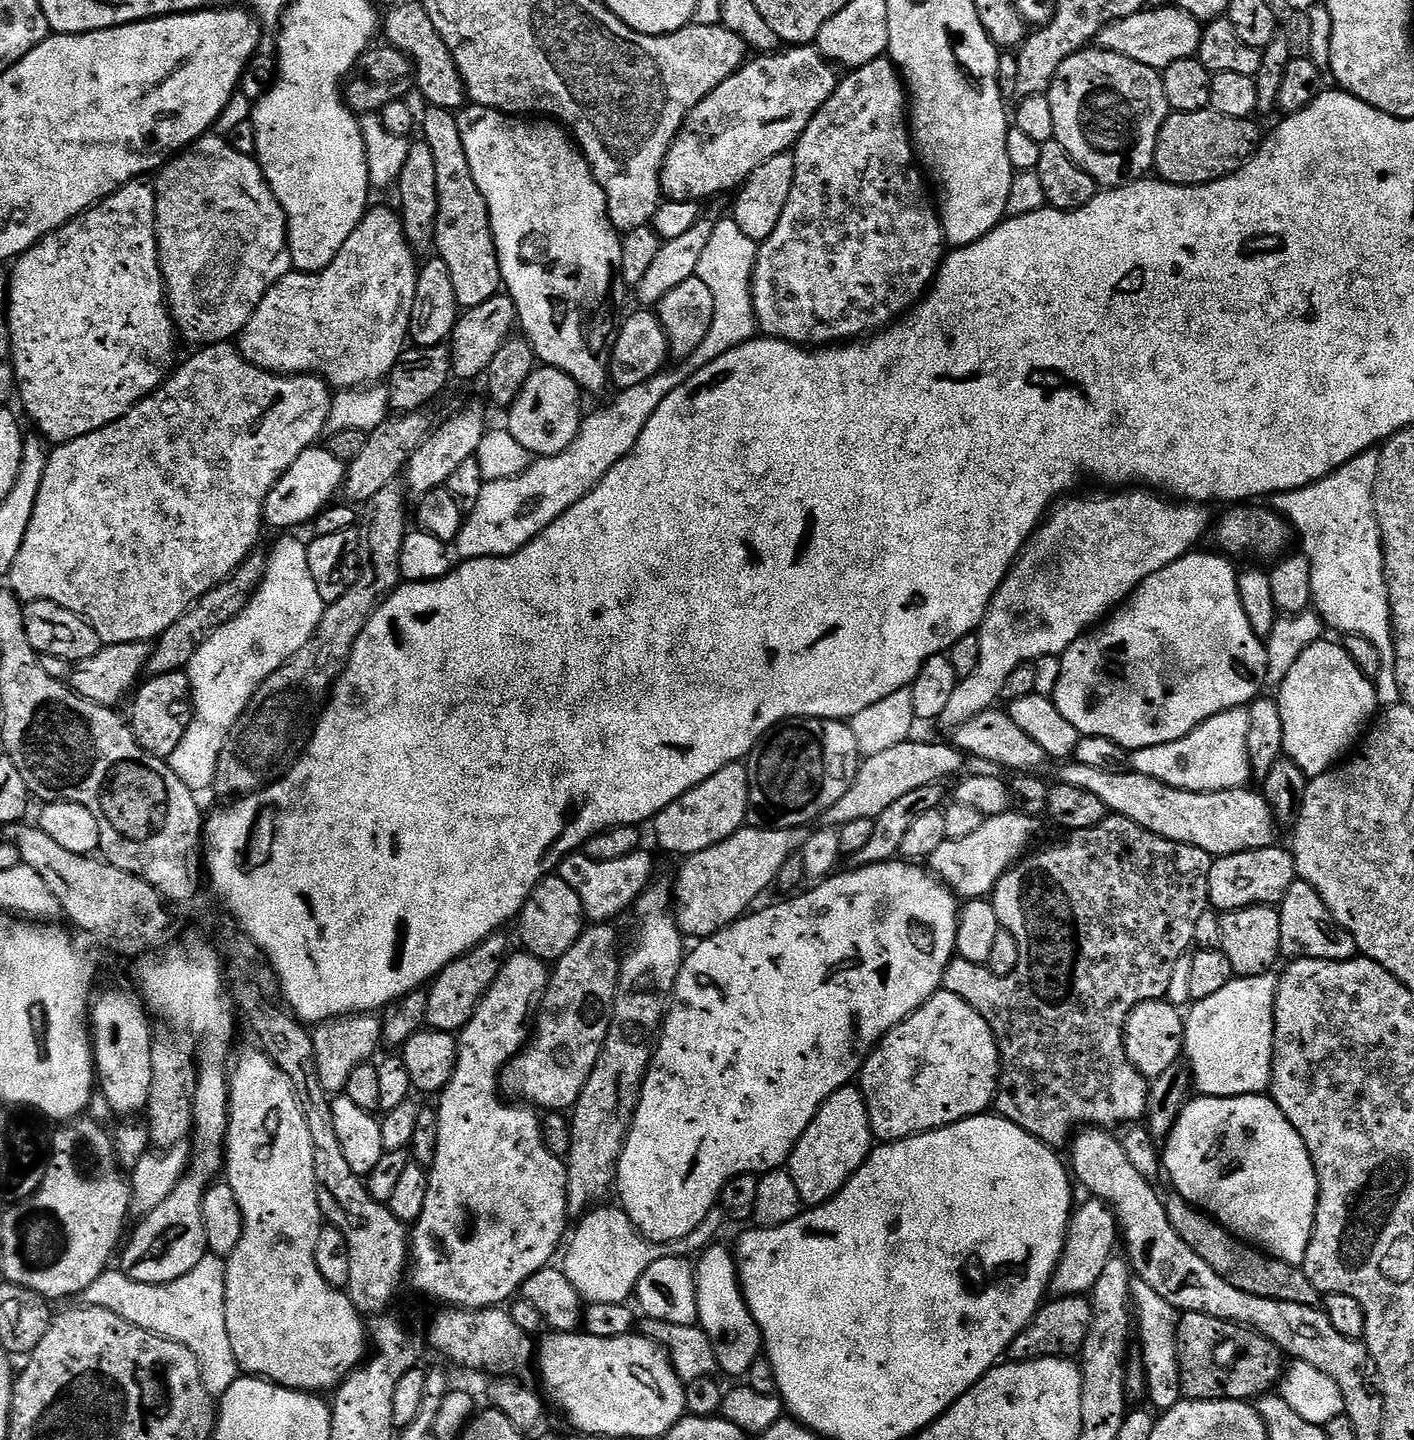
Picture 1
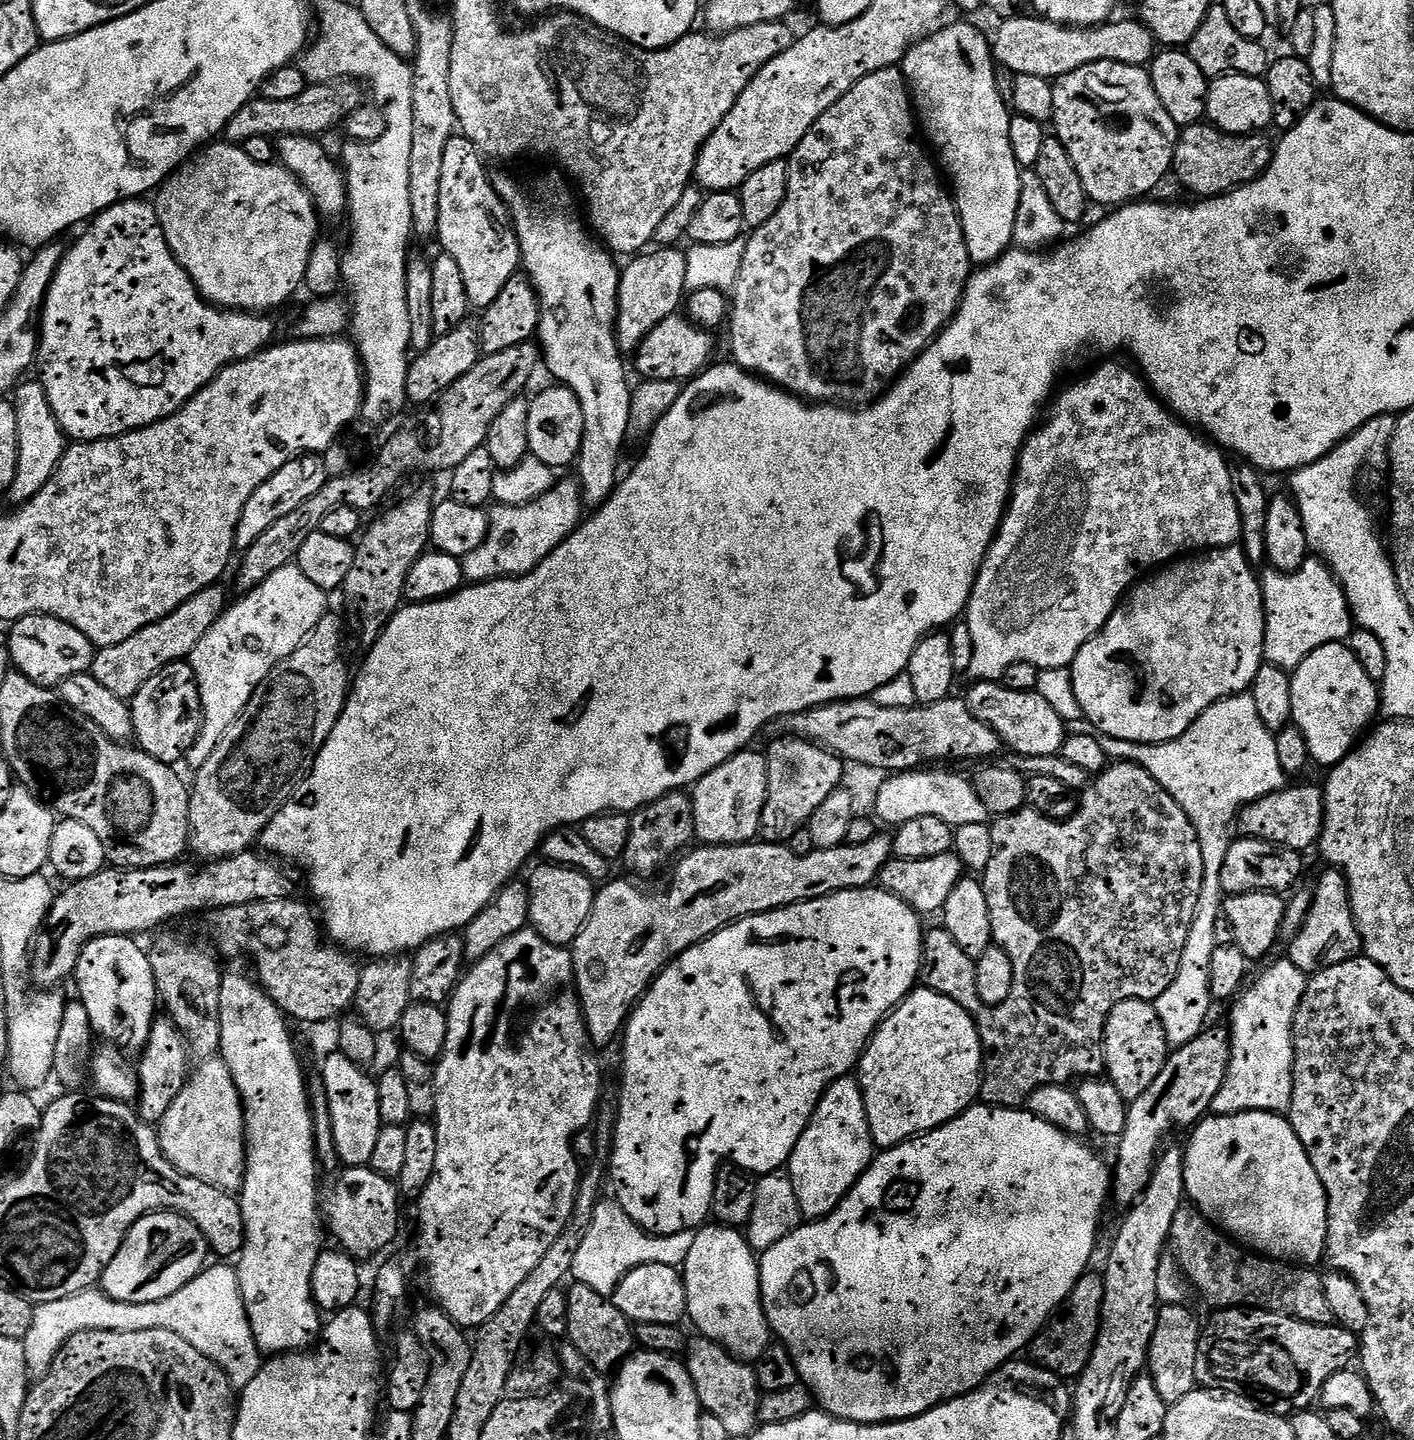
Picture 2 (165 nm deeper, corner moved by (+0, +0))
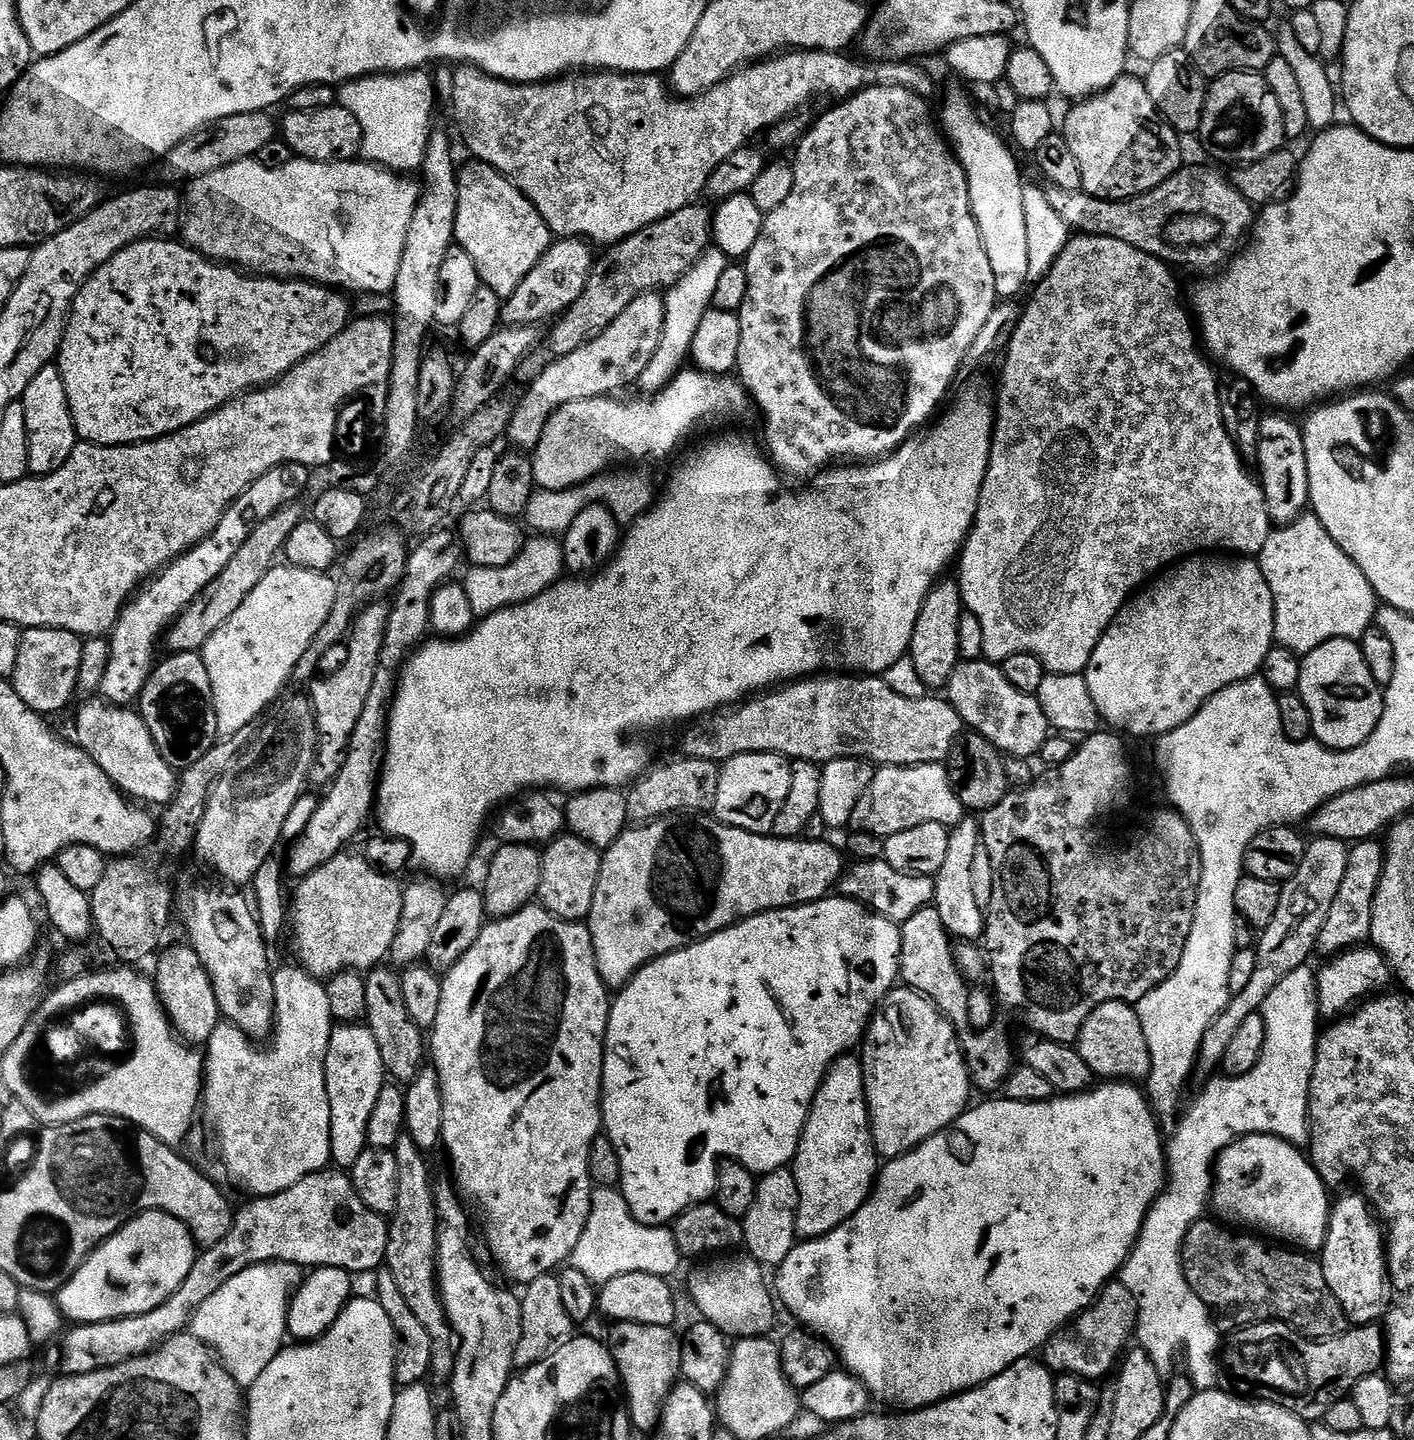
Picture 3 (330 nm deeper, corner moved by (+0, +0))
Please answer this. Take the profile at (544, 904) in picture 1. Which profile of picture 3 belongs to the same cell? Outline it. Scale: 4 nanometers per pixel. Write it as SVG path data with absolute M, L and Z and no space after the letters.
M571 834L557 836L542 852L542 878L540 879L540 891L538 893L539 907L563 920L587 921L590 906L594 906L594 890L598 890L601 859L601 849L582 842L582 838Z

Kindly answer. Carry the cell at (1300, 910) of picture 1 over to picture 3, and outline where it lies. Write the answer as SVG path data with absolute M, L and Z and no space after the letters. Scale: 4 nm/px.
M1376 838L1358 840L1349 847L1346 878L1330 906L1330 914L1326 914L1326 926L1322 926L1322 934L1318 934L1316 952L1319 955L1324 955L1324 958L1339 956L1349 948L1361 947L1371 937L1374 898L1382 878L1385 851L1385 845Z

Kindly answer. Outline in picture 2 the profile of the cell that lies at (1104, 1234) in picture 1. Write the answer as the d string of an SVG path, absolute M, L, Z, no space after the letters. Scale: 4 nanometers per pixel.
M1201 1031L1190 1042L1173 1047L1166 1066L1162 1066L1162 1074L1150 1082L1146 1094L1127 1105L1119 1133L1120 1145L1116 1148L1116 1168L1114 1164L1110 1172L1111 1195L1123 1206L1131 1206L1142 1190L1146 1190L1165 1143L1163 1140L1171 1134L1172 1127L1177 1124L1188 1130L1209 1115L1214 1098L1228 1077L1228 1056L1232 1053L1229 1033L1208 1031Z

